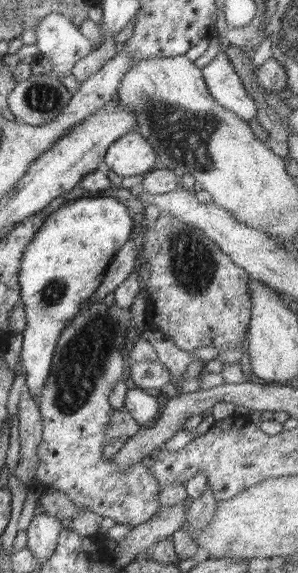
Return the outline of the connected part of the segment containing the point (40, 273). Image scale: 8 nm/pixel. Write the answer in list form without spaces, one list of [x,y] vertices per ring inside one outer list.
[[[115,195],[109,197],[82,197],[68,201],[53,211],[32,241],[26,246],[19,269],[19,292],[27,324],[22,332],[23,344],[20,353],[22,368],[26,371],[26,387],[30,394],[39,397],[50,374],[53,364],[54,350],[62,330],[81,311],[81,305],[89,301],[89,297],[98,289],[106,268],[110,265],[116,252],[128,241],[132,233],[134,218],[130,217],[128,207],[116,200]]]

